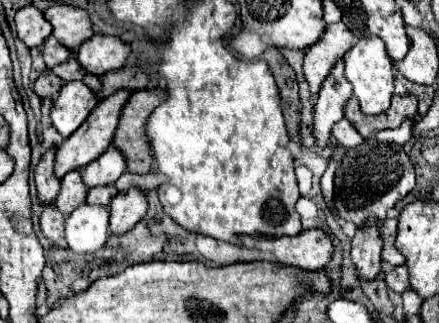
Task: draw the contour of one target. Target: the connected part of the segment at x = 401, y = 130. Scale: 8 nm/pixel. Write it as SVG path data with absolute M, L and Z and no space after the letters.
M405 120L405 124L401 124L395 130L381 130L377 134L377 140L381 140L381 142L395 142L395 144L403 146L413 136L413 124L415 124L415 120Z

